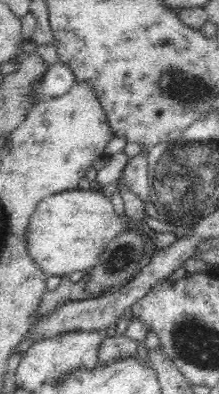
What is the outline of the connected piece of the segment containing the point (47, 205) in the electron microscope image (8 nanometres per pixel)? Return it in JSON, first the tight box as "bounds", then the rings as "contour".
{"bounds":[27,187,126,276],"contour":[[[77,187],[57,192],[41,199],[34,210],[27,229],[28,253],[46,276],[89,272],[98,263],[108,243],[126,227],[111,198],[102,191]]]}

